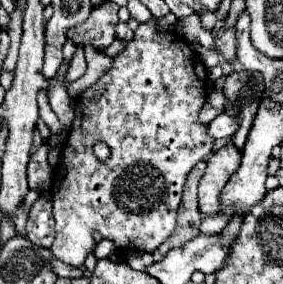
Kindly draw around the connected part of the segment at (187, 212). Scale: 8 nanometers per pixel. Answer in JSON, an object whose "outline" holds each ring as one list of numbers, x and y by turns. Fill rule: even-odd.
{"outline":[[200,161,196,163,196,167,192,169,192,173,188,175,188,181,186,181,186,189,184,189,184,195,182,195,182,203,180,203,180,209,178,209,178,225,176,225,176,231,172,233,172,237,168,237,168,241,164,241,154,253,154,263,162,261,166,257,166,253,170,249,174,249,176,245,182,245,184,241,196,237,200,233,200,223,202,223,202,217,200,217,200,211,198,211,198,181,202,177,206,169,206,161]]}

